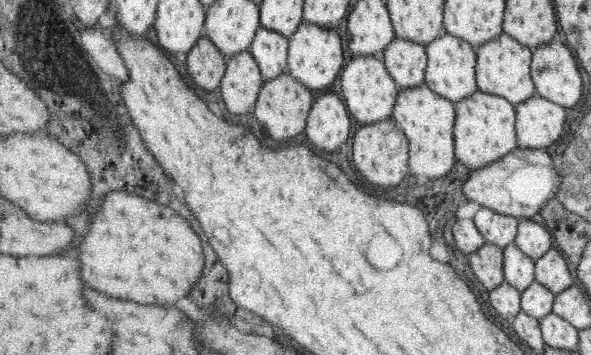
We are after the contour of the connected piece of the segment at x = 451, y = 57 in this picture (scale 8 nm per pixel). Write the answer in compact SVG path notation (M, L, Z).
M448 31L428 45L428 69L425 83L449 101L461 101L477 92L475 85L475 51L468 41L451 35Z

